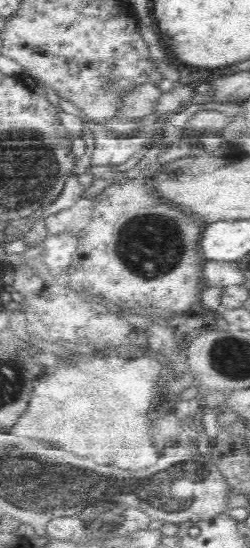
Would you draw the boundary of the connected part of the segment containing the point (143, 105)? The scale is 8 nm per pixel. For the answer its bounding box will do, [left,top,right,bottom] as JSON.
[121,84,163,118]

